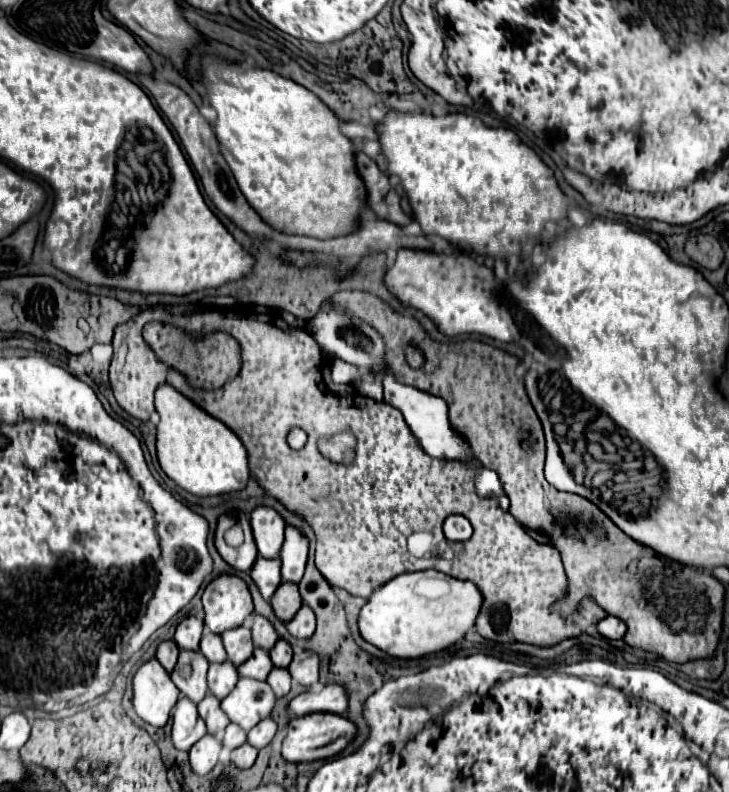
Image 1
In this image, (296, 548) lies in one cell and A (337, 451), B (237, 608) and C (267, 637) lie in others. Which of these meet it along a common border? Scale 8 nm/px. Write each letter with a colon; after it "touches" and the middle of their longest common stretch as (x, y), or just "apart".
A: apart
B: apart
C: apart

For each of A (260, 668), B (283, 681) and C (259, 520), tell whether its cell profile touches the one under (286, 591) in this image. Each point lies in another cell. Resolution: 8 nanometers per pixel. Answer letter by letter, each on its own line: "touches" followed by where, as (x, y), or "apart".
A: apart
B: apart
C: apart

